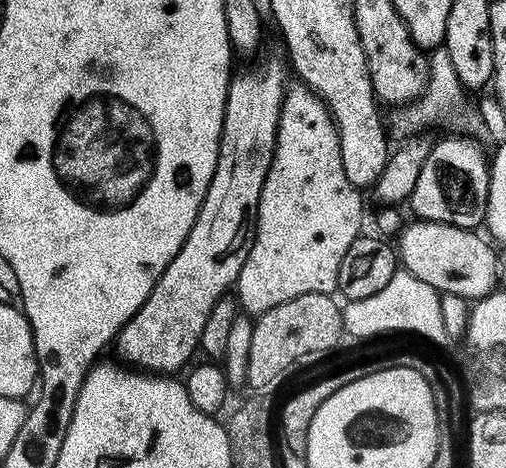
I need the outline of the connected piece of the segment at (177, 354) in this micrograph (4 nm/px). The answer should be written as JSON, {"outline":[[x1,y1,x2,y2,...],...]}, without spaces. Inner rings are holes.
{"outline":[[276,57,266,58,262,67,254,73,250,69,242,73,237,72,229,81,214,179,210,179,206,199,202,199,202,207,194,219,194,227,190,227,190,235,186,235,186,243,182,243,178,255,170,259,158,283,154,283,154,291,150,291,146,303,142,303,140,310,116,334,114,349,116,345,121,362,140,371,157,375,176,375,179,374,179,369,195,355,196,348,201,348,200,336,203,335,204,328,207,327,208,320,216,309,216,304,223,299,224,292,227,289,229,292,235,286,256,238,258,203,262,195,262,187,266,183,266,175,274,159,276,132,285,104,285,87,286,73]]}

